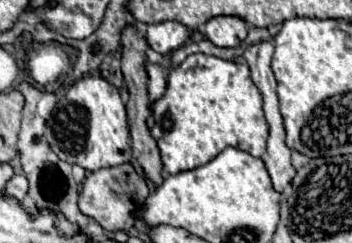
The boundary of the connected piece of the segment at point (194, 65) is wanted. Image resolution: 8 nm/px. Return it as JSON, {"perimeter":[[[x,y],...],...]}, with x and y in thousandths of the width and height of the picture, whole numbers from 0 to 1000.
{"perimeter":[[[537,226],[474,325],[469,391],[435,432],[435,572],[457,621],[463,695],[486,720],[571,687],[639,605],[673,605],[741,646],[753,630],[759,506],[702,259],[662,259],[605,226]]]}

